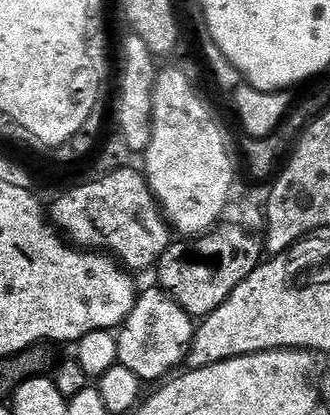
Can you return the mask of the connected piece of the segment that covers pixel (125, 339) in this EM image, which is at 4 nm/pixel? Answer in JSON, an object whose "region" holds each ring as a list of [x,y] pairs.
{"region":[[[159,286],[141,290],[117,334],[119,343],[118,363],[138,375],[141,382],[159,382],[167,378],[188,357],[195,333],[195,320],[173,297]]]}

